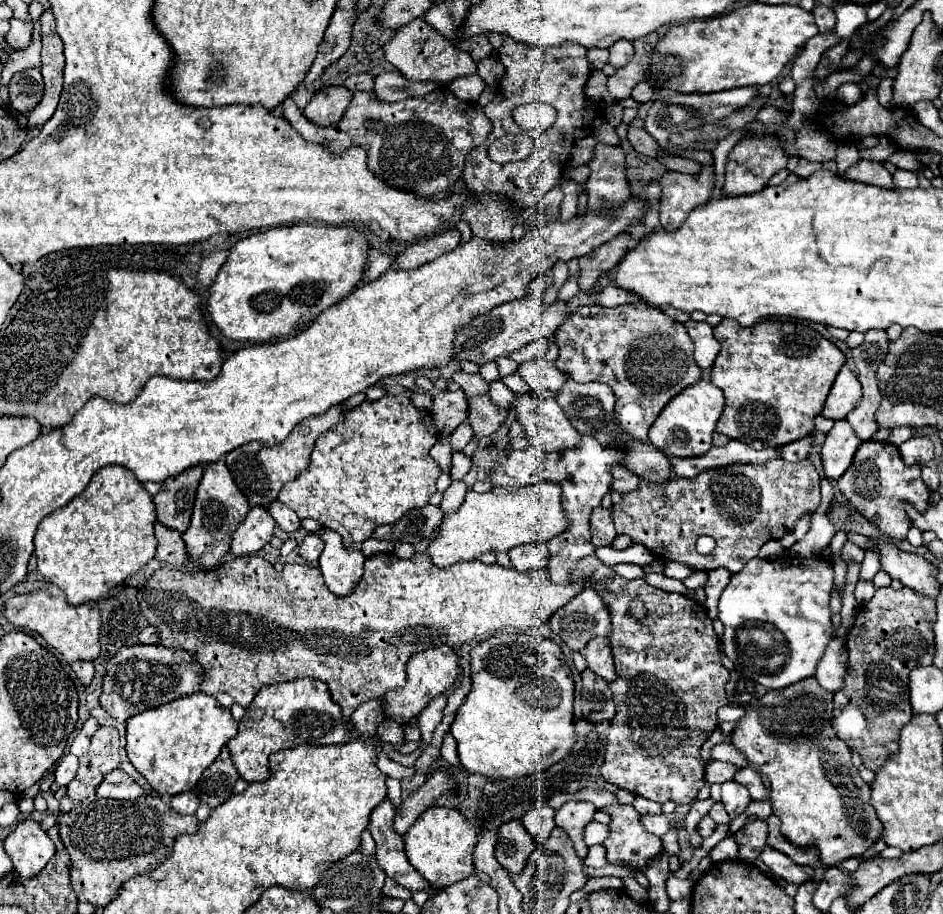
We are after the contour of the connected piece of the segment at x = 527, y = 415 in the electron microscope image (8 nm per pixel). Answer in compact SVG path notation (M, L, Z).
M531 392L515 398L517 422L525 428L529 444L539 450L567 450L581 442L581 434L571 426L559 404L549 398L539 402Z

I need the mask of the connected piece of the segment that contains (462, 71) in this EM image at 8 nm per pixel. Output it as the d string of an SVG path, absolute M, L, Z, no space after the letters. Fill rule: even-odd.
M421 18L401 26L397 34L389 40L389 44L383 46L383 52L385 52L385 60L393 64L411 82L449 84L455 78L477 72L477 64L467 52L461 52L455 46L447 46L447 40L439 32L431 30L431 26L427 26L427 22L423 22ZM423 38L427 38L427 42L423 42ZM419 42L423 42L423 46L419 46Z

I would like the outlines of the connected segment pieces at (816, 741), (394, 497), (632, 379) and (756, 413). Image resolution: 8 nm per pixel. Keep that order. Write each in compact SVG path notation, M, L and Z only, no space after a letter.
M815 678L799 680L783 690L771 690L761 698L761 706L755 710L749 710L739 722L735 732L731 734L731 744L741 750L749 764L769 776L771 780L771 806L775 816L781 820L781 834L799 848L817 848L819 858L825 866L837 866L839 862L847 858L861 858L877 840L883 836L883 826L869 804L869 786L859 776L857 768L851 766L851 754L843 740L837 736L825 736L823 732L805 734L795 732L801 730L801 726L783 728L781 724L773 722L809 722L815 726L815 722L833 722L833 694L823 690Z
M403 392L403 394L397 394L397 396L383 396L383 398L377 400L377 402L363 402L361 406L357 406L355 410L351 410L351 412L347 414L347 418L345 418L341 424L337 424L335 428L327 430L325 434L321 434L321 436L317 438L317 442L315 442L315 446L313 446L313 452L311 452L311 464L309 464L307 472L303 472L295 482L289 482L287 486L283 486L283 490L281 490L281 494L279 494L279 500L281 500L285 506L289 506L299 518L313 518L313 520L321 522L321 526L325 526L325 528L337 532L337 534L343 538L343 544L345 544L347 548L351 548L353 544L365 542L365 540L373 534L373 530L375 530L377 526L393 524L393 522L397 522L405 512L409 512L409 510L413 510L413 508L421 508L421 506L425 506L425 504L429 502L431 494L435 492L435 482L437 482L437 478L439 478L437 462L429 456L429 450L431 450L431 446L433 446L435 442L437 442L437 428L435 428L435 424L433 424L431 414L429 414L427 410L415 408L415 406L411 404L411 400L409 400L409 394Z
M645 302L617 308L579 306L557 332L559 358L555 366L575 382L597 380L609 384L617 396L617 420L637 440L647 442L647 430L665 404L701 380L701 368L689 358L693 342L685 326Z
M735 320L715 326L721 344L711 370L711 382L725 394L725 410L717 432L755 450L777 448L815 430L815 416L821 414L833 380L845 364L843 352L819 332L805 334L805 324L763 320L749 328Z

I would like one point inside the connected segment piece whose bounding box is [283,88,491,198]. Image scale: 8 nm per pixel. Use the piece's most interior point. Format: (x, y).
(418, 144)

